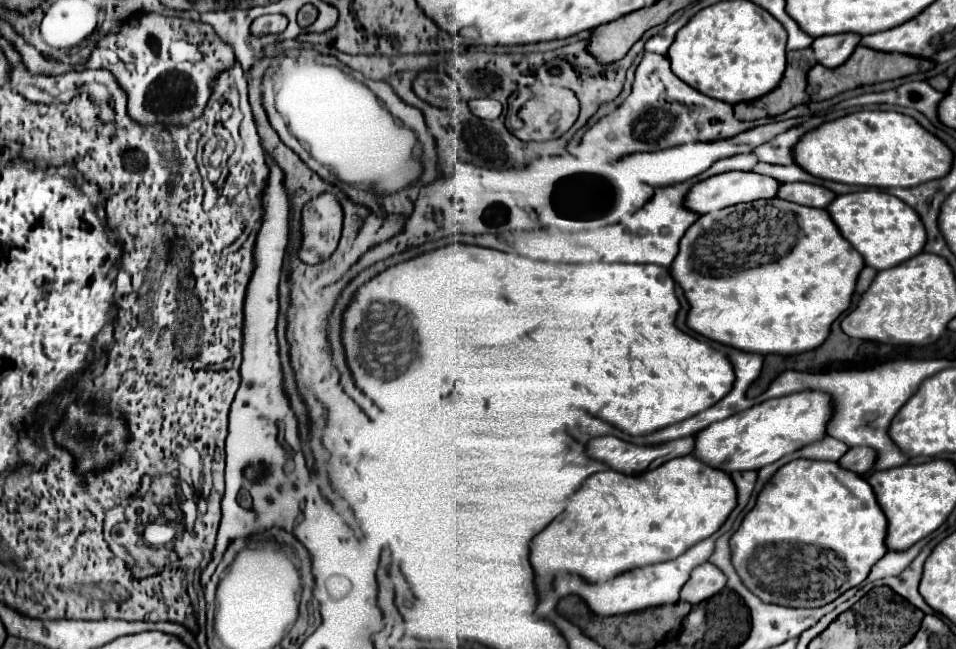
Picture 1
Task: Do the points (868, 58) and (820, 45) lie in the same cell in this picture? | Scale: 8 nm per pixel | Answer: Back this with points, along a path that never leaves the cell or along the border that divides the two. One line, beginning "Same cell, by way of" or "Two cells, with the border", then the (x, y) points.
Two cells, with the border (817, 64), (827, 68), (840, 67), (841, 64), (845, 63), (845, 60), (849, 59), (849, 56), (852, 55), (860, 44)

